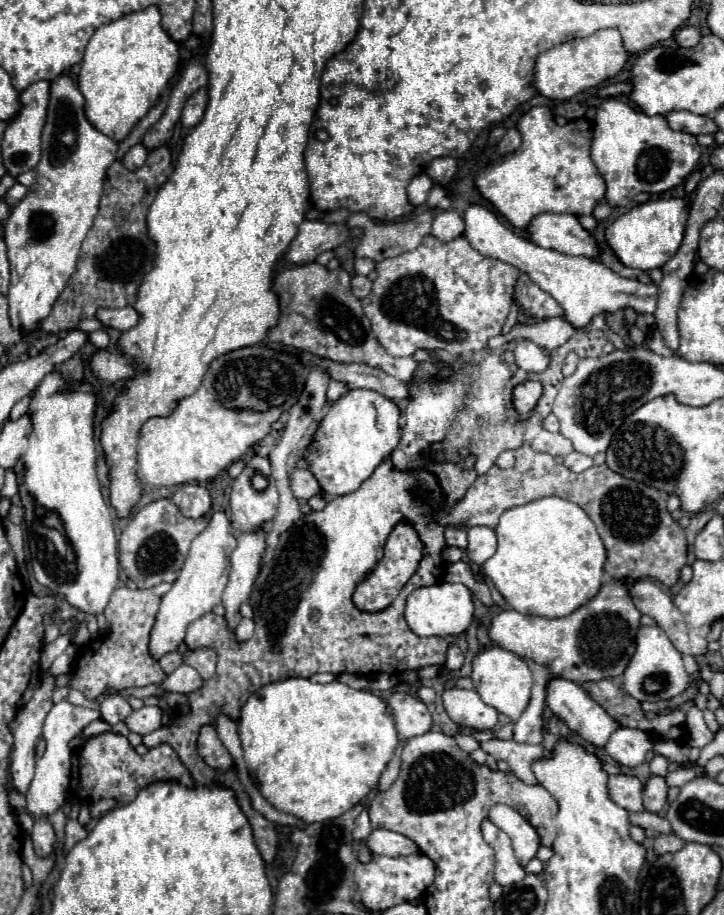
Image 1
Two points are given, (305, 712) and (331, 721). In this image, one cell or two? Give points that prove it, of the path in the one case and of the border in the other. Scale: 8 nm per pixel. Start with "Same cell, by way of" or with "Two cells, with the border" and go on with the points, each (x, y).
Same cell, by way of (318, 715)

